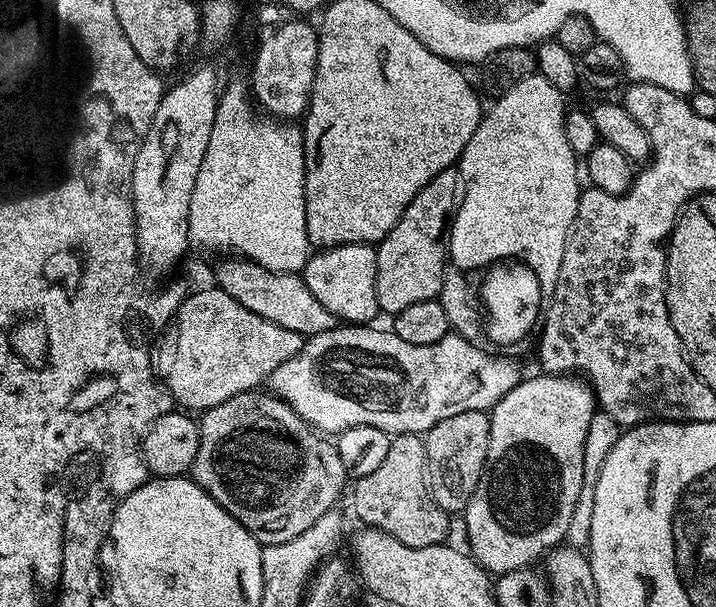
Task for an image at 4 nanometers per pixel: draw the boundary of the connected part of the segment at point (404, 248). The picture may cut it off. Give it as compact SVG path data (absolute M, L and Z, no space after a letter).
M455 167L442 170L412 199L410 206L406 206L394 230L390 230L390 234L386 234L386 238L379 241L376 248L376 289L381 313L395 314L406 310L406 306L414 306L414 302L426 302L439 297L446 279L444 264L446 268L449 263L448 233L461 195L462 181L459 171Z

